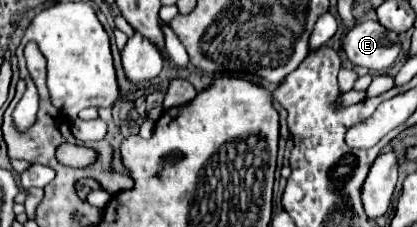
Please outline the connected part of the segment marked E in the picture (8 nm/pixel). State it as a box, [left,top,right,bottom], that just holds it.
[343,20,401,72]

